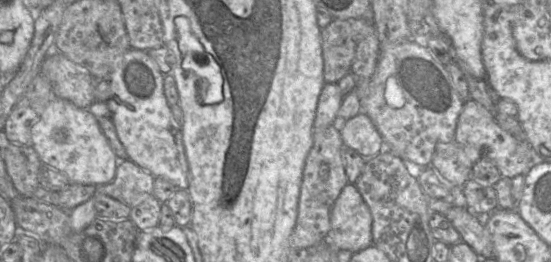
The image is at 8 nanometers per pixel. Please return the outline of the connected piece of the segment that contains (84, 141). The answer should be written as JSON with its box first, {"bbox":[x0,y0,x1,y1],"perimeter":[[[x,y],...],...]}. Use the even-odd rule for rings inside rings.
{"bbox":[30,97,118,185],"perimeter":[[[54,97],[39,121],[31,128],[30,145],[44,165],[64,173],[71,184],[105,185],[116,174],[118,158],[102,133],[97,120],[88,111],[69,101]]]}

